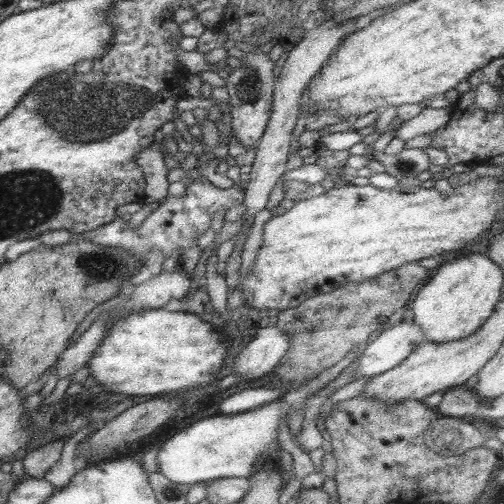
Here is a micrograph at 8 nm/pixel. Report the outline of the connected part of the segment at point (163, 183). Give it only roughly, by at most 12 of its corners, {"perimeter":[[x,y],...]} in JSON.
{"perimeter":[[154,142],[134,156],[146,182],[143,204],[167,196],[169,168]]}

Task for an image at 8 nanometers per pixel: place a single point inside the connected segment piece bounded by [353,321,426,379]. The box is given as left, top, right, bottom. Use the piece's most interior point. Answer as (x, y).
(392, 345)

